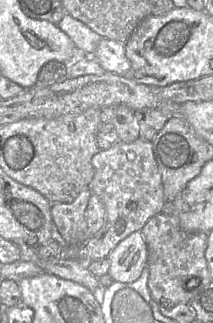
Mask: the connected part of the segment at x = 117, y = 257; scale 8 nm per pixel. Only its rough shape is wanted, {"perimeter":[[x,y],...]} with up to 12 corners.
{"perimeter":[[134,232],[109,253],[107,274],[132,283],[147,266],[148,249]]}

